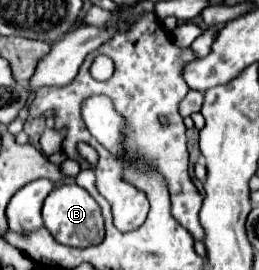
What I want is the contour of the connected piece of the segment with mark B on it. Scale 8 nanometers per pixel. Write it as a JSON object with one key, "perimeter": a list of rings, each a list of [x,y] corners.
{"perimeter":[[[58,185],[44,201],[42,207],[44,227],[54,235],[58,243],[72,247],[98,245],[104,239],[104,219],[100,215],[98,203],[78,185]]]}

